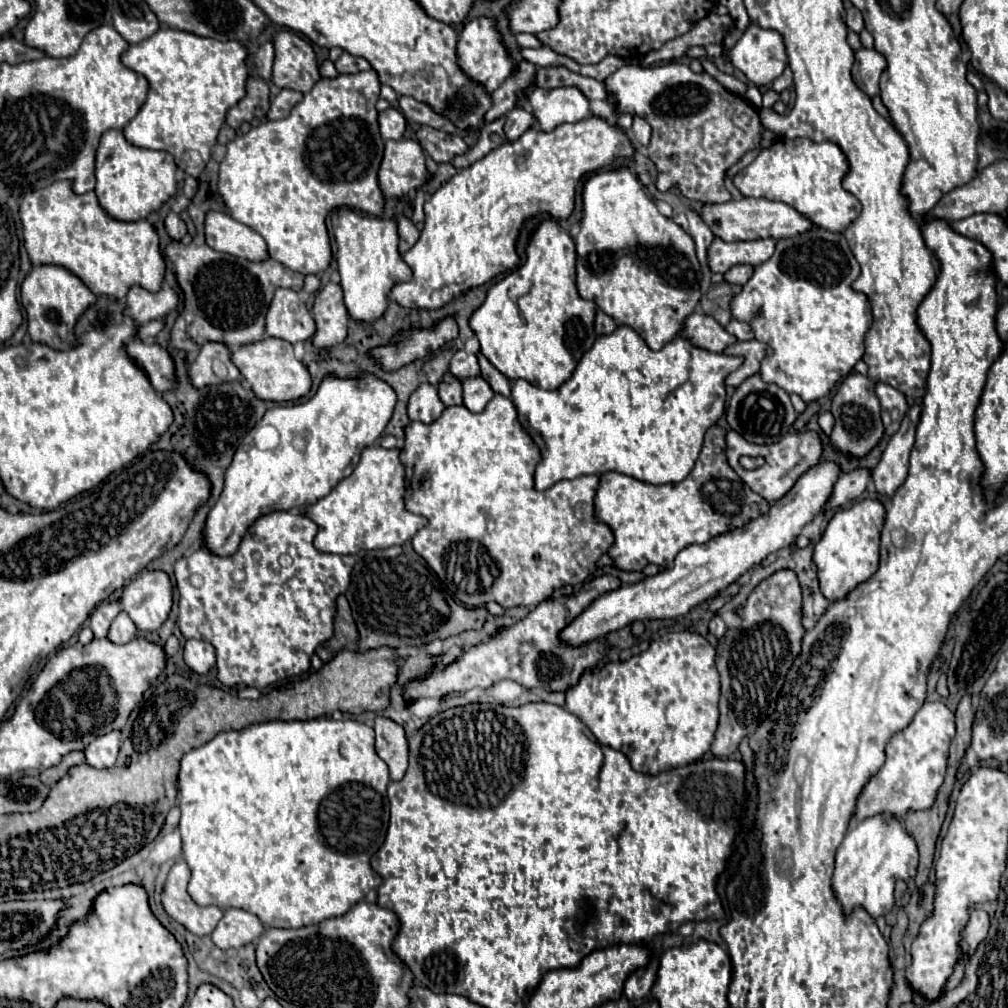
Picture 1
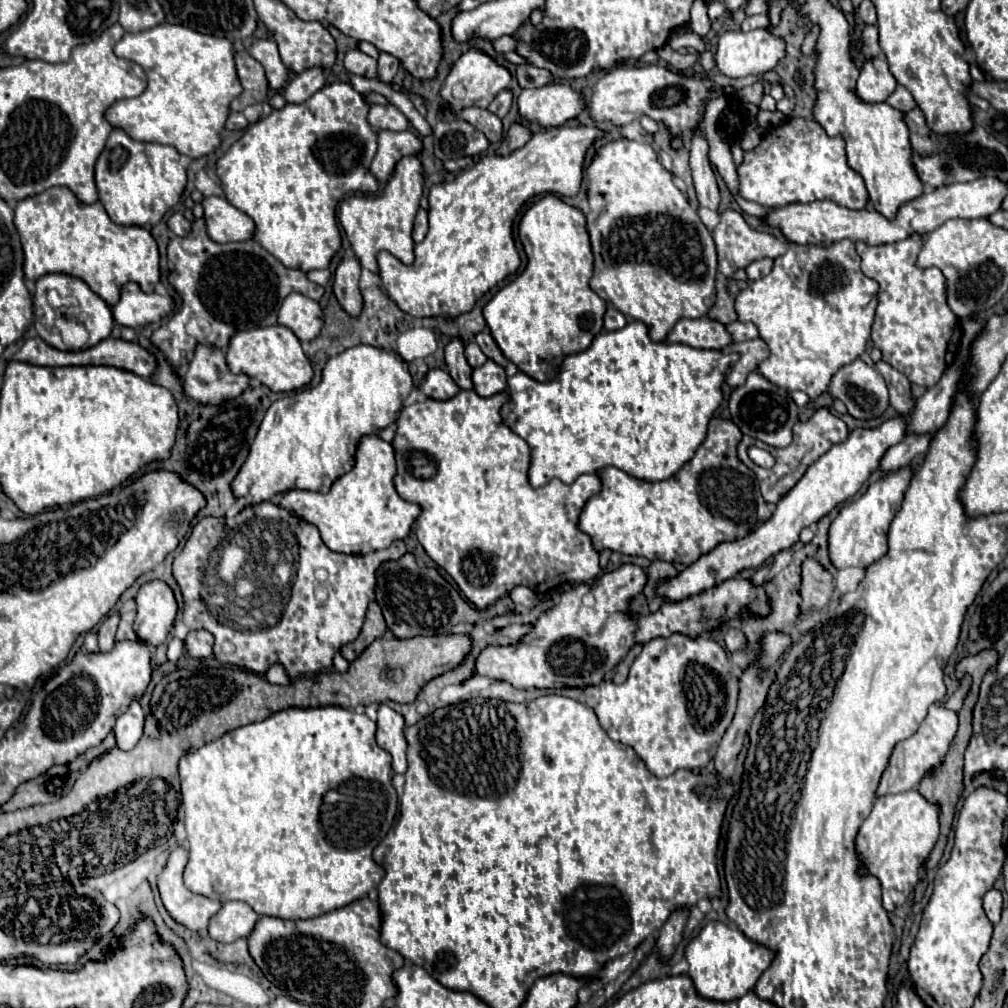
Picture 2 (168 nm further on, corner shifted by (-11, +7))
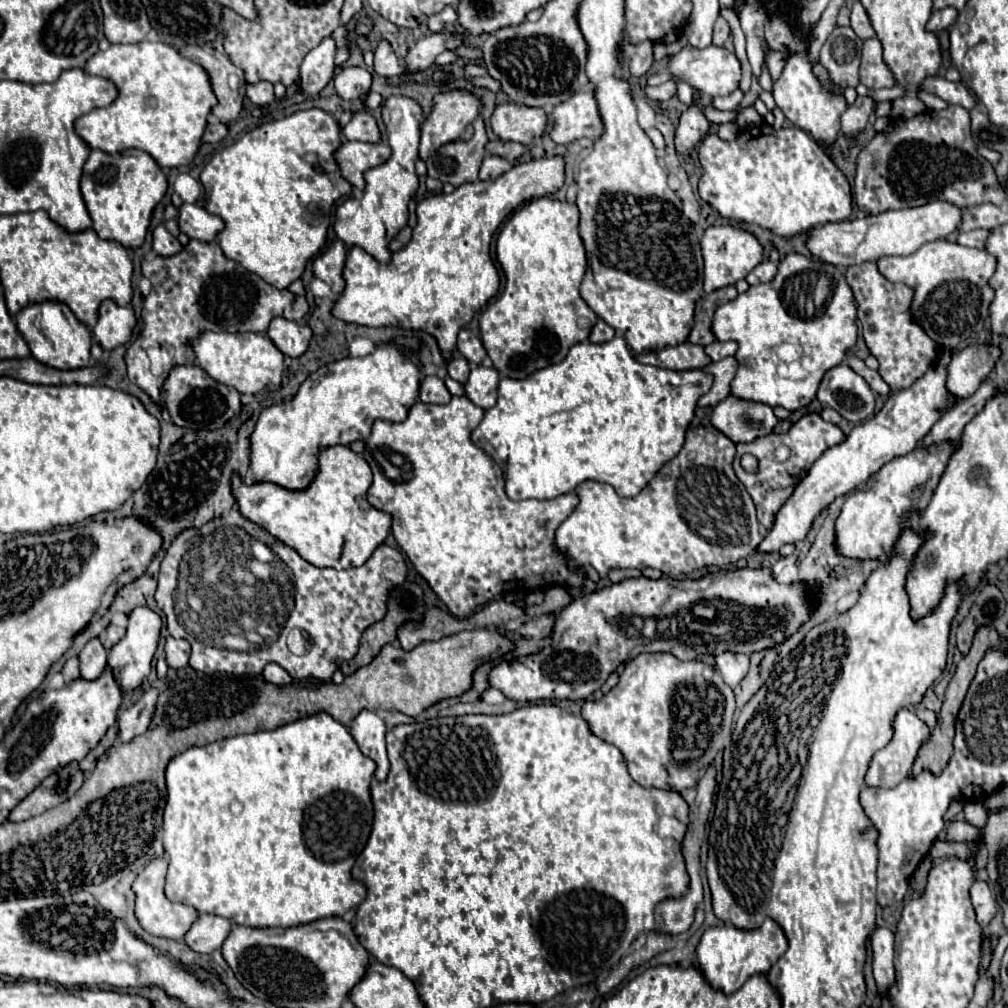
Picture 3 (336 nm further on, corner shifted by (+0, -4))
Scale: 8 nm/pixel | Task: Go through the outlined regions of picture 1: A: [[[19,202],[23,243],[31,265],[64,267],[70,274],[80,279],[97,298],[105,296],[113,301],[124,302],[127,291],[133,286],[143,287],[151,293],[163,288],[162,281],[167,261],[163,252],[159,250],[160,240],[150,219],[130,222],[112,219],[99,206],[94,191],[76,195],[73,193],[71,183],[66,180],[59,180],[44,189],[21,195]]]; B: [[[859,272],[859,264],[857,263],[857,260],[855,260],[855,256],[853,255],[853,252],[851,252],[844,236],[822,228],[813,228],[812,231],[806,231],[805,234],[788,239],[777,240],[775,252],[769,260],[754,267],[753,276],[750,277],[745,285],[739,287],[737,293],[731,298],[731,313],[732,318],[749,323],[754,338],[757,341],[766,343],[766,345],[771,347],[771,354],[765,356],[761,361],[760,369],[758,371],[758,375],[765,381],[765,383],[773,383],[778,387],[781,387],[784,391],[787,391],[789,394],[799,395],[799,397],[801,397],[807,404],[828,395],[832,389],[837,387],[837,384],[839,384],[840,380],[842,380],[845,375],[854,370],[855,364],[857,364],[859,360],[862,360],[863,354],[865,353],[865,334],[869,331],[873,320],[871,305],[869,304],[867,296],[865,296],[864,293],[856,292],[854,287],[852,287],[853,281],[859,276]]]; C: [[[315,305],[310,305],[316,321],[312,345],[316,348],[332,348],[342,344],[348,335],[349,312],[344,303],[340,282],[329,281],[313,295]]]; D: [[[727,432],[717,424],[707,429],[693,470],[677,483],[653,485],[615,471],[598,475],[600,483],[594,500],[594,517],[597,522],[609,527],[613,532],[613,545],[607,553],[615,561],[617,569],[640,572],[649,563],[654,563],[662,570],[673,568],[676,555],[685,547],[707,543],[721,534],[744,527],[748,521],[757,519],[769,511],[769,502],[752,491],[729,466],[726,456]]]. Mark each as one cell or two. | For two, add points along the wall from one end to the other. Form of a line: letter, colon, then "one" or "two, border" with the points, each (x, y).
A: one
B: one
C: one
D: one

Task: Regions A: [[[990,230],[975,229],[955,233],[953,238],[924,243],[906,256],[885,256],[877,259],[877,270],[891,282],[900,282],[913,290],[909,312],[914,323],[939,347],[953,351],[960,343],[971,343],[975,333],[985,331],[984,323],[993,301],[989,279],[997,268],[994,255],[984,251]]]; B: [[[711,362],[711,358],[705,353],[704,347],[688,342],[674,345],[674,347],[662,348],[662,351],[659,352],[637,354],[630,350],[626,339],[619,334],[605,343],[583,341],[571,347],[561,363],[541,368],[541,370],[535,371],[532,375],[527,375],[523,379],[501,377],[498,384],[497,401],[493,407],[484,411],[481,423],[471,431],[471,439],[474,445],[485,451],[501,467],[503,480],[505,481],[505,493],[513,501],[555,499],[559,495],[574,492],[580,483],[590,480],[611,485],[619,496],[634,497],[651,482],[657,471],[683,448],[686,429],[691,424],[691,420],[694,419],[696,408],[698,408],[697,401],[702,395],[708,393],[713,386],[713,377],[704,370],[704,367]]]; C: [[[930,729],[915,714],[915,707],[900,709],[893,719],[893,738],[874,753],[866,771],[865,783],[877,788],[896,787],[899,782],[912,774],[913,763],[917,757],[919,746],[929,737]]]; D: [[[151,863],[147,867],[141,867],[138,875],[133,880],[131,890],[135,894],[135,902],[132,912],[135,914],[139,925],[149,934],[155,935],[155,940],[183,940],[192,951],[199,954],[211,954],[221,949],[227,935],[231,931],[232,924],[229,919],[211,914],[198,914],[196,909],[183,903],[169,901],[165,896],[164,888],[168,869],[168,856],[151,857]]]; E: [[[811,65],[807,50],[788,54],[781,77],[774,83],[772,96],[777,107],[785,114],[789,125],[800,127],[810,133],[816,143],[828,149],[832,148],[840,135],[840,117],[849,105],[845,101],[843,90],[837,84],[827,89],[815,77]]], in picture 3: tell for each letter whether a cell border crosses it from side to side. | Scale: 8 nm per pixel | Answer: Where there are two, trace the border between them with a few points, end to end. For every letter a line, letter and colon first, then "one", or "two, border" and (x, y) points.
A: two, border (953, 238), (964, 246), (983, 249)
B: two, border (633, 353), (640, 362), (654, 366), (673, 370), (703, 370)
C: one
D: two, border (199, 914), (182, 936), (183, 939)
E: one

